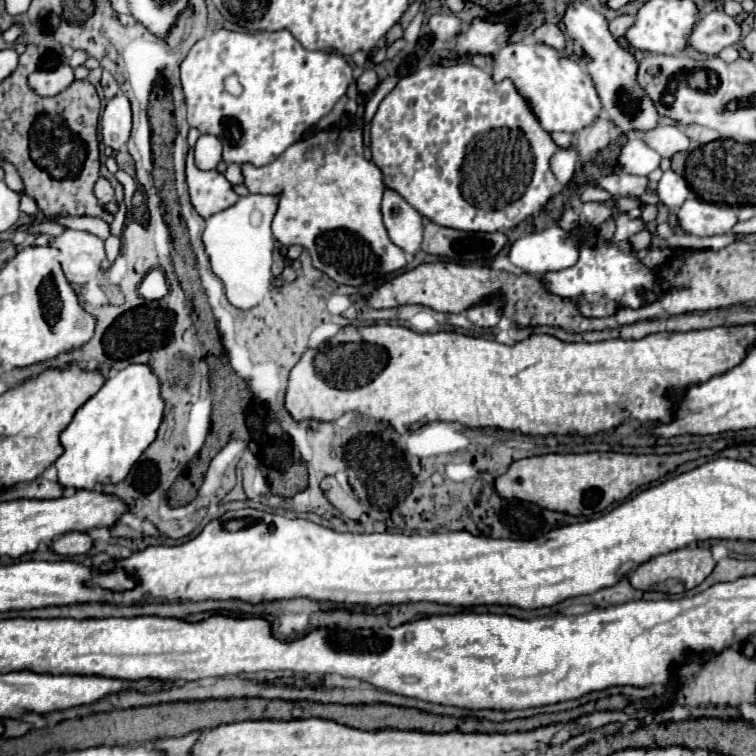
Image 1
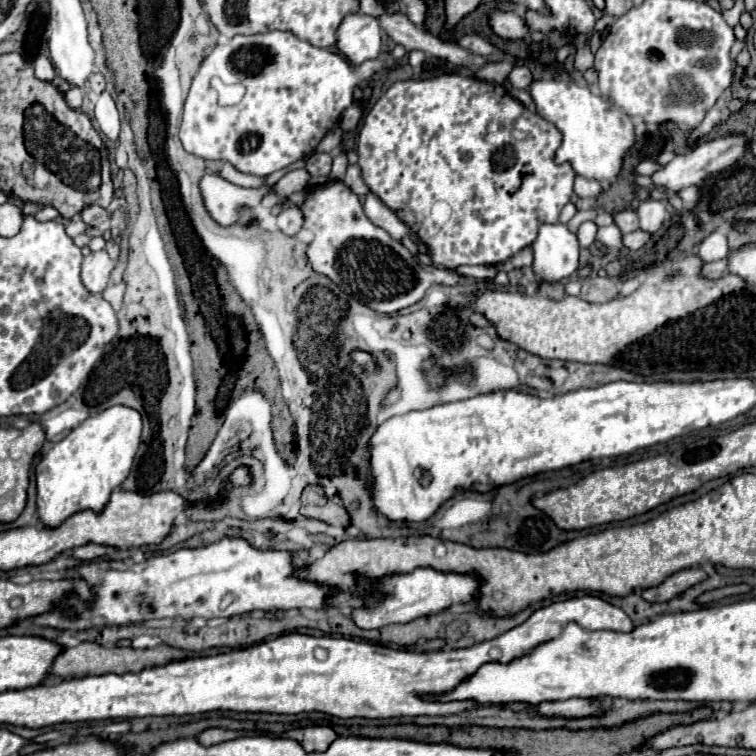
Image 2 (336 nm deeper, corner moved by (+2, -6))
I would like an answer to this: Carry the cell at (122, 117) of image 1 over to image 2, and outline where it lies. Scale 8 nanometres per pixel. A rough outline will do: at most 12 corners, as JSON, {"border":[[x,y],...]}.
{"border":[[109,92],[95,104],[95,120],[109,140],[119,136],[119,112]]}

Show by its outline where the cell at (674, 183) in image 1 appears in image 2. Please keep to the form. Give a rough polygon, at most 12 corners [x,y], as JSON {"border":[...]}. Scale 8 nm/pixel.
{"border":[[747,136],[701,142],[651,176],[653,186],[681,192],[729,170]]}

